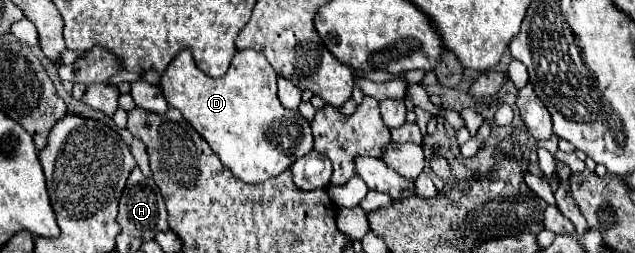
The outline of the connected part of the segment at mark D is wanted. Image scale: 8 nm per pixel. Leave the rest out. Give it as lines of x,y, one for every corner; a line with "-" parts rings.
183,49
163,71
159,89
167,105
179,109
181,115
189,121
189,125
211,145
213,153
225,163
225,167
229,167
245,183
263,183
279,175
281,171
289,169
295,159
313,151
313,135
309,123
301,119
299,111
289,111
279,103
277,75
269,65
269,61
253,49
237,51
229,71
225,73
225,77
219,79
207,77
201,69
197,69
193,55

